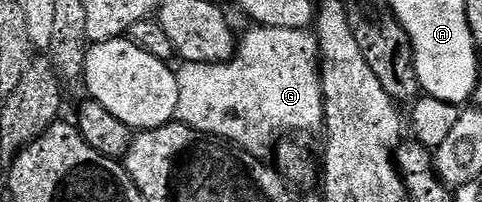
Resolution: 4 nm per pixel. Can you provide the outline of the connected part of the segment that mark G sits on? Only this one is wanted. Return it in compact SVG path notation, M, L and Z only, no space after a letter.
M256 25L255 30L251 30L247 35L242 35L235 51L235 57L230 62L183 62L177 70L177 108L175 118L183 122L186 126L193 127L203 134L210 134L216 140L226 140L244 150L254 154L255 157L266 159L267 153L271 150L271 141L278 136L282 130L300 130L303 134L320 133L324 125L323 120L323 79L319 77L319 41L315 39L314 33L310 29L290 30L289 28L269 28L268 26Z

